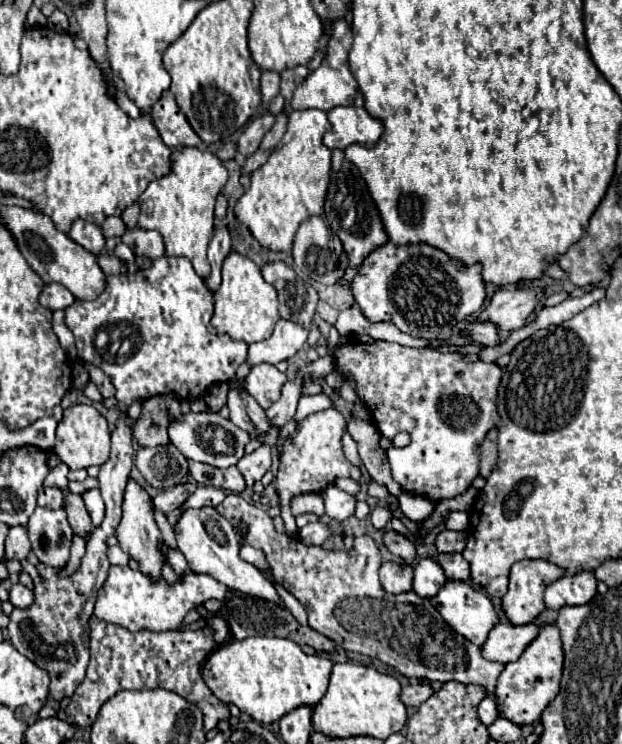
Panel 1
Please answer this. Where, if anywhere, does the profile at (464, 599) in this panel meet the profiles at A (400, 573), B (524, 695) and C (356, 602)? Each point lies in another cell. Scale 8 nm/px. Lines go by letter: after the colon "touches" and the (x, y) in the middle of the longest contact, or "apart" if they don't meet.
A: apart
B: apart
C: touches (451, 627)

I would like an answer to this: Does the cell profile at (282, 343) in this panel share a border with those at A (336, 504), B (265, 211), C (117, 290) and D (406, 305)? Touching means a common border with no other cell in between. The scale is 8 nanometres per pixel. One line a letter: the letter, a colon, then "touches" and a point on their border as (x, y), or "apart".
A: apart
B: apart
C: touches (247, 352)
D: apart

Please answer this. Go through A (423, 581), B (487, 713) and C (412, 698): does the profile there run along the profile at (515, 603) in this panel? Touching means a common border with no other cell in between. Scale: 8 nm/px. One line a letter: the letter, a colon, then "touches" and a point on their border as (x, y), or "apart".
A: apart
B: apart
C: apart

